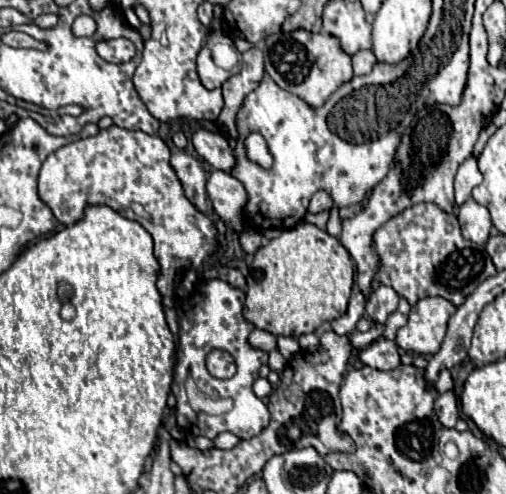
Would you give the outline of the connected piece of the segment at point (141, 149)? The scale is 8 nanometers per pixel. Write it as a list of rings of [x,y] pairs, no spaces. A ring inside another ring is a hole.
[[[111,126],[97,136],[81,138],[53,152],[39,174],[39,198],[51,208],[55,218],[73,226],[81,218],[85,206],[105,204],[121,216],[139,222],[155,242],[155,258],[159,262],[157,290],[163,298],[169,330],[177,336],[179,324],[173,308],[173,278],[179,270],[199,268],[215,250],[215,224],[201,214],[183,194],[177,174],[169,164],[167,144],[139,130],[123,130]],[[139,204],[141,212],[135,210]]]

